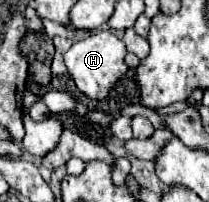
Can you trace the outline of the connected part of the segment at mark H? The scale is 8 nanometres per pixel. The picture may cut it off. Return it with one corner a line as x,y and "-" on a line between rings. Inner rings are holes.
103,29
99,33
91,33
89,37
73,43
71,49
65,53
65,65
81,93
85,93
91,99
105,99
109,89
117,83
117,79
121,79
127,73
123,61
125,55
127,55
125,43
109,29

